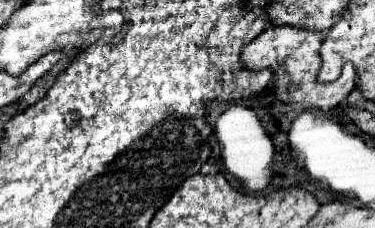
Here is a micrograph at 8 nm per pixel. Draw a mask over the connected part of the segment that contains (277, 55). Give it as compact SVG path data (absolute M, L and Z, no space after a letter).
M271 26L263 30L251 44L247 44L241 52L241 64L247 70L259 72L259 70L271 70L273 80L271 88L275 90L275 96L283 104L297 104L309 110L331 110L341 100L345 100L351 90L355 88L355 68L353 64L347 64L343 68L343 74L335 82L321 84L317 82L319 72L319 48L321 48L321 34L319 32L301 32L301 28L277 28Z

